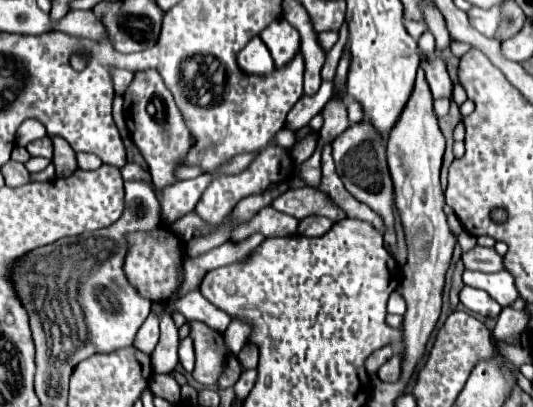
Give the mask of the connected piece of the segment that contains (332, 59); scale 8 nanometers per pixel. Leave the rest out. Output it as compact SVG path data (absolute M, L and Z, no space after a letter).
M342 24L342 28L340 28L340 40L327 53L326 62L321 70L321 78L323 81L333 81L344 46L346 46L346 40L348 40L346 24Z

